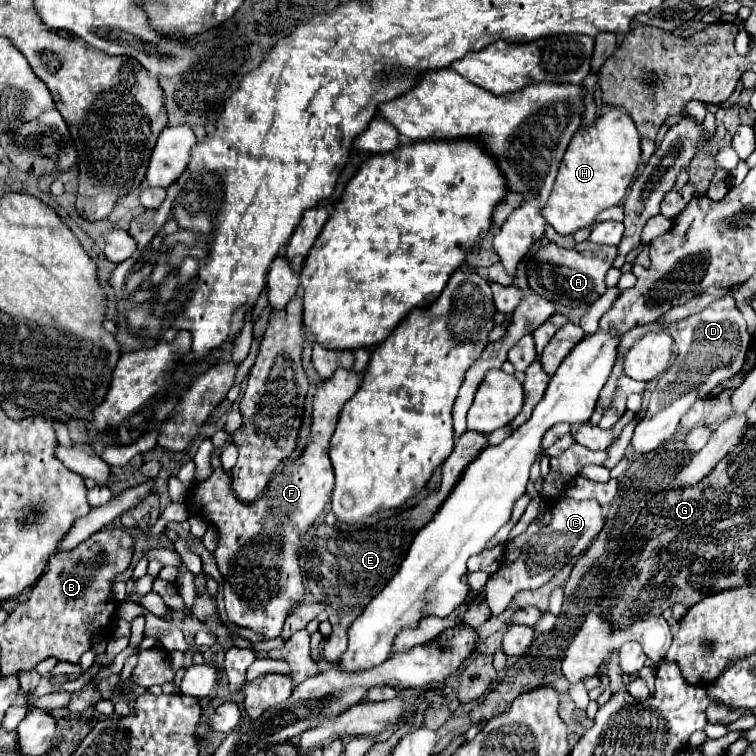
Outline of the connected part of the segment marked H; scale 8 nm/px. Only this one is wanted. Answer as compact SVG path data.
M611 109L609 113L599 115L595 125L573 135L561 161L551 197L541 211L543 217L559 235L571 235L583 227L595 225L595 219L603 209L621 203L637 175L639 161L641 135L633 125L633 119L621 109Z

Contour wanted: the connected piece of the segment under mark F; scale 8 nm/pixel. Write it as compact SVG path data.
M337 369L337 373L333 373L333 377L323 379L317 385L315 395L313 395L311 429L309 429L309 441L307 441L305 451L301 453L301 457L297 461L293 461L289 465L291 473L275 473L271 477L267 489L263 491L263 495L257 501L253 501L253 503L239 501L239 497L231 489L229 473L223 469L219 455L211 455L213 471L211 471L209 479L197 481L189 489L187 497L185 497L185 505L187 505L189 513L199 515L201 519L205 519L207 525L213 525L215 531L219 533L219 541L217 541L217 549L213 551L213 557L215 557L219 573L225 579L223 597L225 597L225 609L227 609L231 623L251 627L253 631L265 635L267 639L273 639L273 637L281 635L283 623L285 623L287 615L291 613L291 609L301 603L301 599L305 595L303 573L301 573L301 565L299 565L301 539L307 535L307 531L313 527L313 523L325 511L325 507L329 503L329 497L333 491L333 469L331 469L331 461L327 455L329 439L335 431L335 423L337 423L337 415L339 415L341 407L357 393L357 389L361 387L361 381L363 381L363 371L357 373L353 369Z

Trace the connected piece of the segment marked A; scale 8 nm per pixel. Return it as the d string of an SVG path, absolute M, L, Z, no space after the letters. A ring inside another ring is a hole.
M591 241L577 243L575 249L561 249L555 243L539 249L533 259L527 263L527 279L535 293L563 307L589 307L605 291L605 275L613 267L617 257L617 247L593 245Z

